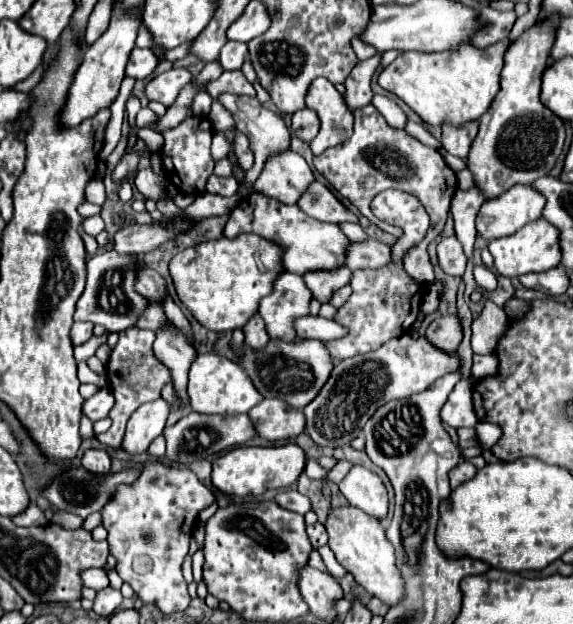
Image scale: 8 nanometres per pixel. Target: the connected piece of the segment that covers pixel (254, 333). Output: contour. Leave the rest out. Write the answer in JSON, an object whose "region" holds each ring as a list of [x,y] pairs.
{"region":[[[260,314],[252,316],[250,322],[242,328],[242,332],[244,332],[244,344],[250,346],[252,350],[264,350],[266,342],[270,340],[268,334],[266,334],[266,328],[264,328],[264,322],[262,322]]]}

